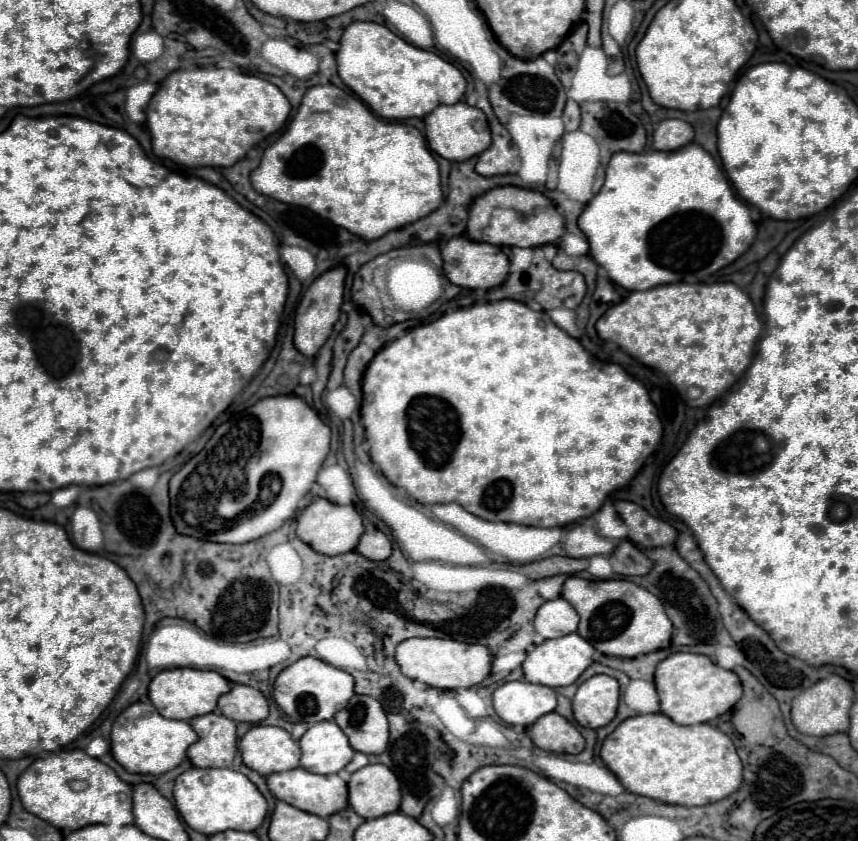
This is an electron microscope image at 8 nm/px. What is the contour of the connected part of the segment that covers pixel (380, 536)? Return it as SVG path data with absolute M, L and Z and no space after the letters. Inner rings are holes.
M381 530L363 532L355 550L359 554L363 554L365 558L379 562L379 560L387 560L391 556L391 542Z

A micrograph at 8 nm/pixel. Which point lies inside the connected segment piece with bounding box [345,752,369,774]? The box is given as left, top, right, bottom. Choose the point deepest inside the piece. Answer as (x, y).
(359, 760)

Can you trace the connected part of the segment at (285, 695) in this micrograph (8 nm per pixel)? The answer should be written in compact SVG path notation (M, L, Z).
M307 656L297 660L277 676L273 684L273 698L279 704L279 708L289 716L291 722L317 724L323 720L333 720L337 712L347 708L349 700L355 696L353 688L355 680L349 672L329 666L319 658Z

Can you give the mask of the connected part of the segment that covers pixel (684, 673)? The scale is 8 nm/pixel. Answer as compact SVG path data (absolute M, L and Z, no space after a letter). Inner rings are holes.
M677 652L667 656L655 670L655 688L661 698L661 712L675 724L689 726L711 722L729 712L741 698L743 686L735 672L719 668L703 654Z

